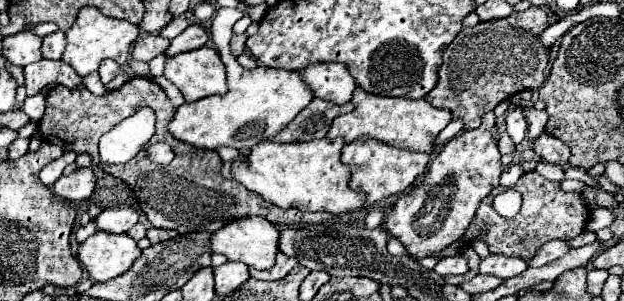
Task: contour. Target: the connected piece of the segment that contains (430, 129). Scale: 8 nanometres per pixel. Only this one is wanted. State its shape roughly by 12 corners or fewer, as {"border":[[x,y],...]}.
{"border":[[354,91],[330,139],[432,155],[450,111]]}

